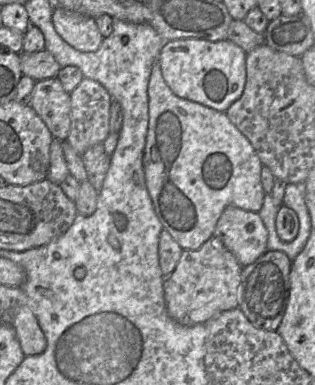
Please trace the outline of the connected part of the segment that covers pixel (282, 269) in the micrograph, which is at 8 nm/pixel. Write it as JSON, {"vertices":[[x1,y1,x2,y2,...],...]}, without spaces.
{"vertices":[[267,250,253,263,242,267,238,308,255,327,266,331,278,329,289,297,291,263,283,251]]}

